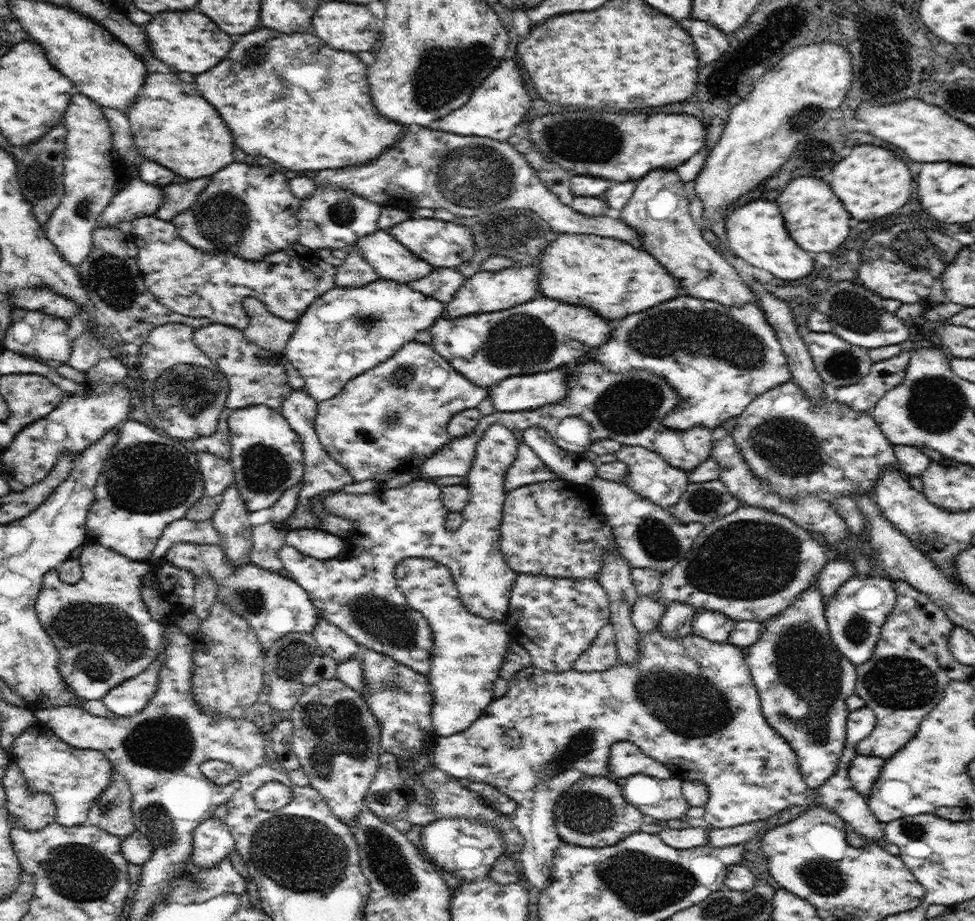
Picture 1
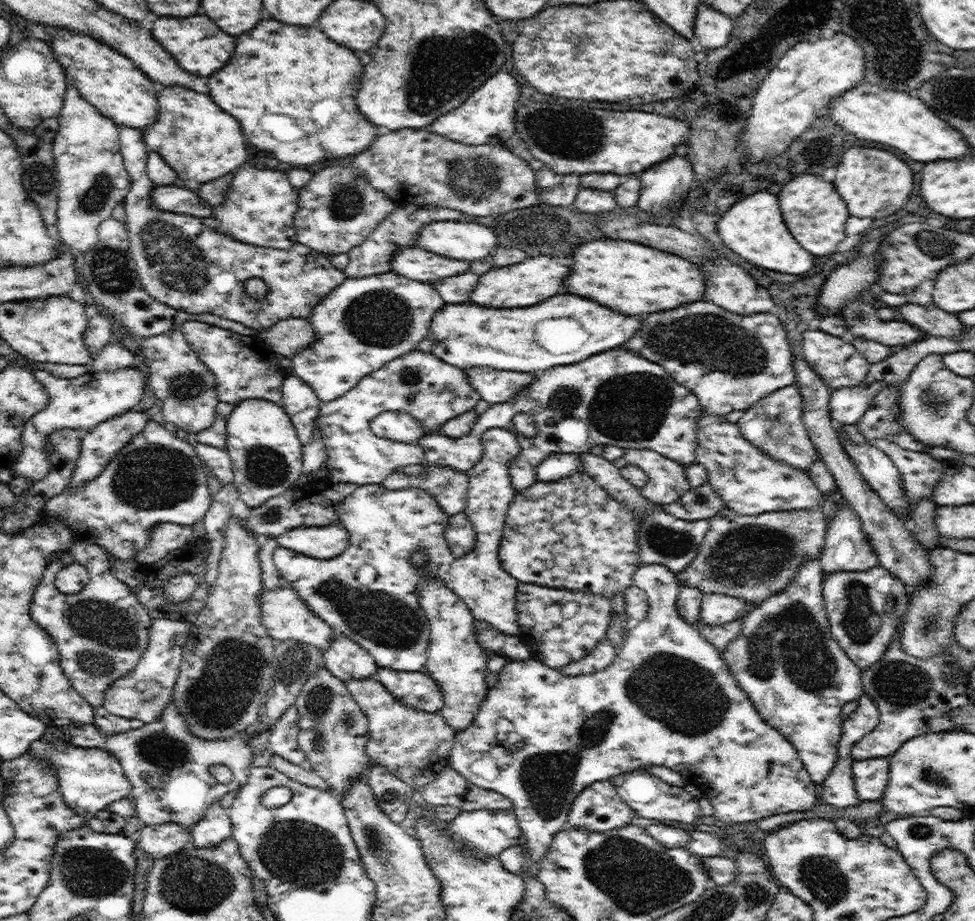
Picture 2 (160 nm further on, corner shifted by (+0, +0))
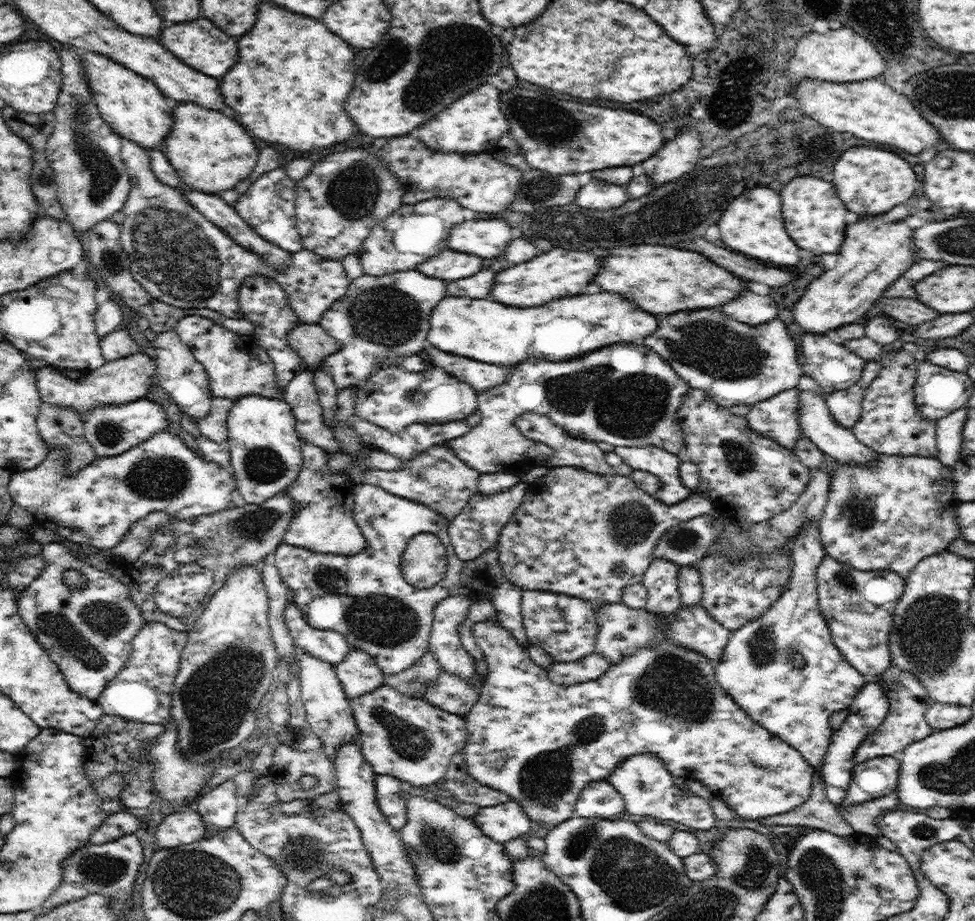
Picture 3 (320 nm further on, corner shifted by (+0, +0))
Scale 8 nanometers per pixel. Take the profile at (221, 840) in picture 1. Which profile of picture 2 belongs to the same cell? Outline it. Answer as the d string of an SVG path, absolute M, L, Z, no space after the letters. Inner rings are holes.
M214 802L203 818L200 818L193 826L190 833L192 842L196 848L210 848L218 846L218 843L229 839L232 834L231 822L226 809L220 802Z

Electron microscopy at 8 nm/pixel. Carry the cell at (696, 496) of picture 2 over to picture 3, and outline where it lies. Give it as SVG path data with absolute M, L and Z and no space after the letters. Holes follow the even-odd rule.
M577 466L551 467L545 476L537 478L534 482L528 484L528 490L524 495L522 504L510 517L506 526L502 527L499 541L497 542L497 549L499 550L498 560L506 580L510 581L512 585L515 585L523 592L526 590L540 590L567 594L572 597L586 600L597 609L606 603L620 603L624 588L635 583L642 583L644 573L648 570L649 564L655 559L655 556L653 555L654 547L658 544L660 537L667 530L676 526L680 521L689 521L691 518L696 518L705 514L710 515L714 511L715 508L713 508L713 502L710 502L710 499L705 494L698 491L692 492L692 494L682 502L668 505L660 501L658 497L652 496L651 494L644 492L644 490L640 490L640 487L637 486L630 476L596 474Z

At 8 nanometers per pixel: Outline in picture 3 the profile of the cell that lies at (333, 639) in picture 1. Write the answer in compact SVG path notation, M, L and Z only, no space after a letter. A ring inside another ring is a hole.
M353 647L335 669L349 700L368 694L383 685L383 672L376 664L375 658Z

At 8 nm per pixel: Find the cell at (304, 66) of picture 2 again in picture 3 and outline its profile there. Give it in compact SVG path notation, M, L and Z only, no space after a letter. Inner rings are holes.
M270 2L260 4L260 14L256 26L238 40L240 60L238 64L222 78L220 88L224 94L226 106L232 106L238 120L244 128L252 130L252 134L272 144L283 144L292 150L310 154L318 148L330 146L350 140L354 136L354 122L344 112L346 96L352 90L352 80L356 76L354 52L350 46L332 34L320 20L306 18L294 14L290 10L282 10Z

